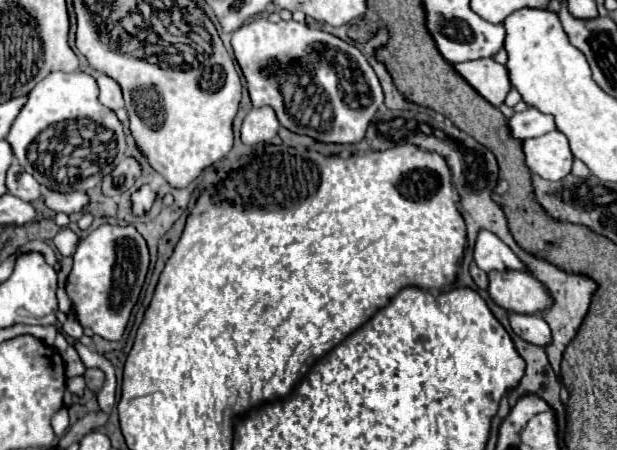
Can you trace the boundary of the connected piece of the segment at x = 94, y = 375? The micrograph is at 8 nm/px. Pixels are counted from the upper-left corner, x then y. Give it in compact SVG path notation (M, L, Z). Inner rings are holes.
M88 368L88 370L84 372L84 380L86 380L86 386L88 386L92 392L96 392L96 390L100 390L100 386L104 384L104 372L102 372L100 368Z

